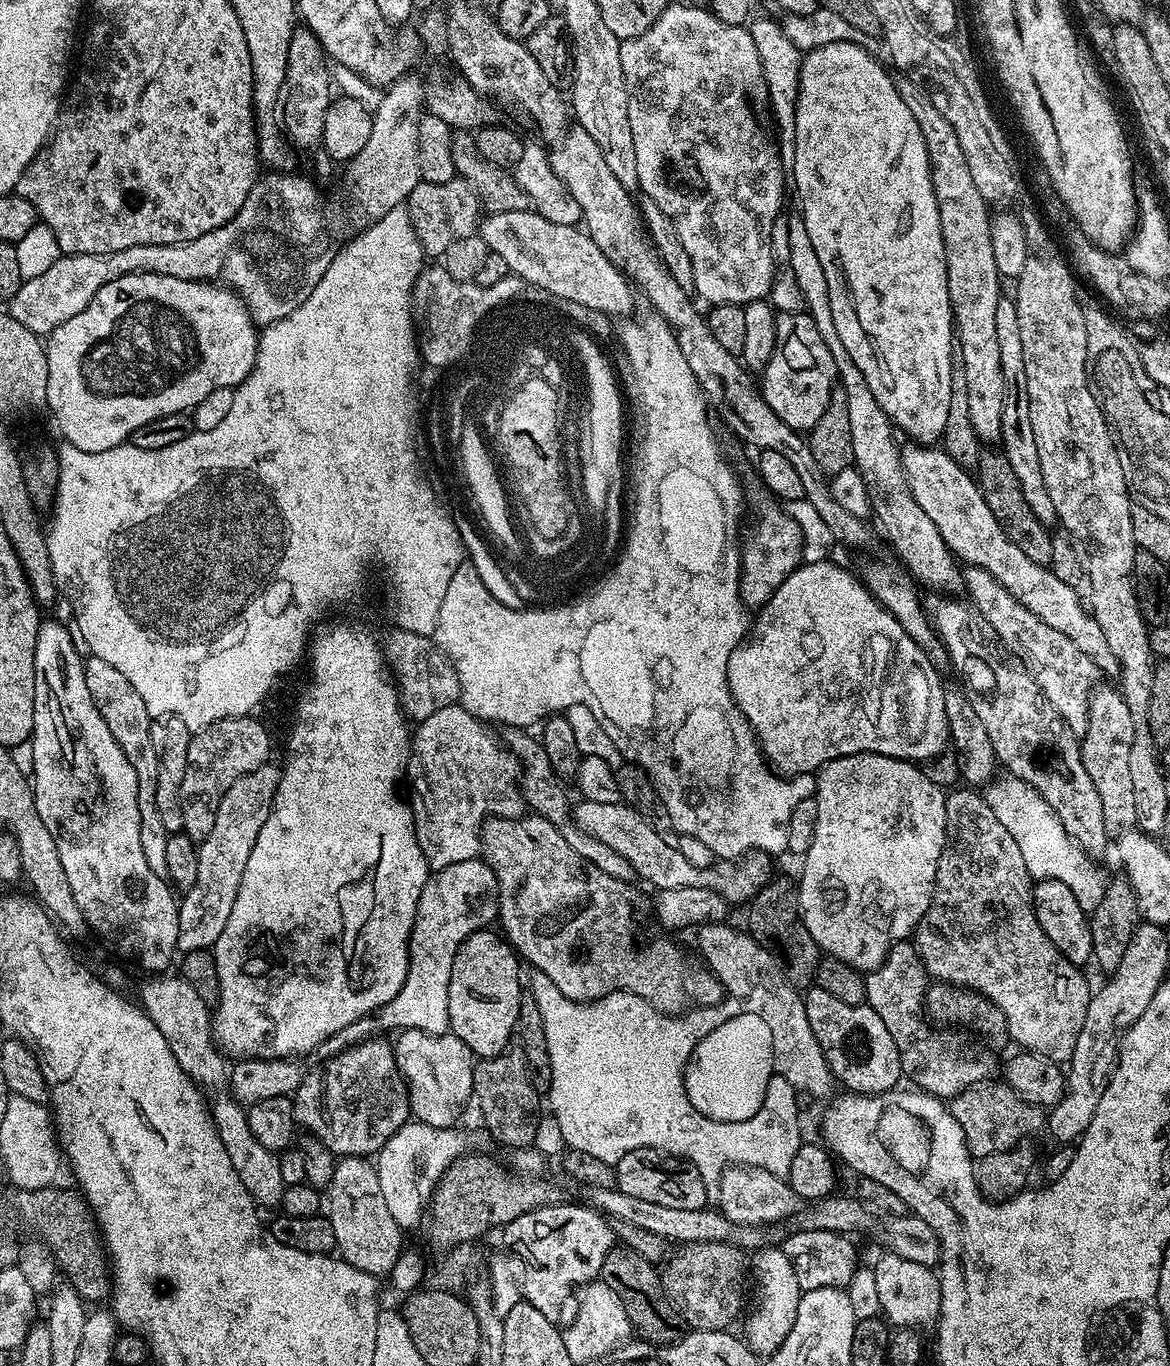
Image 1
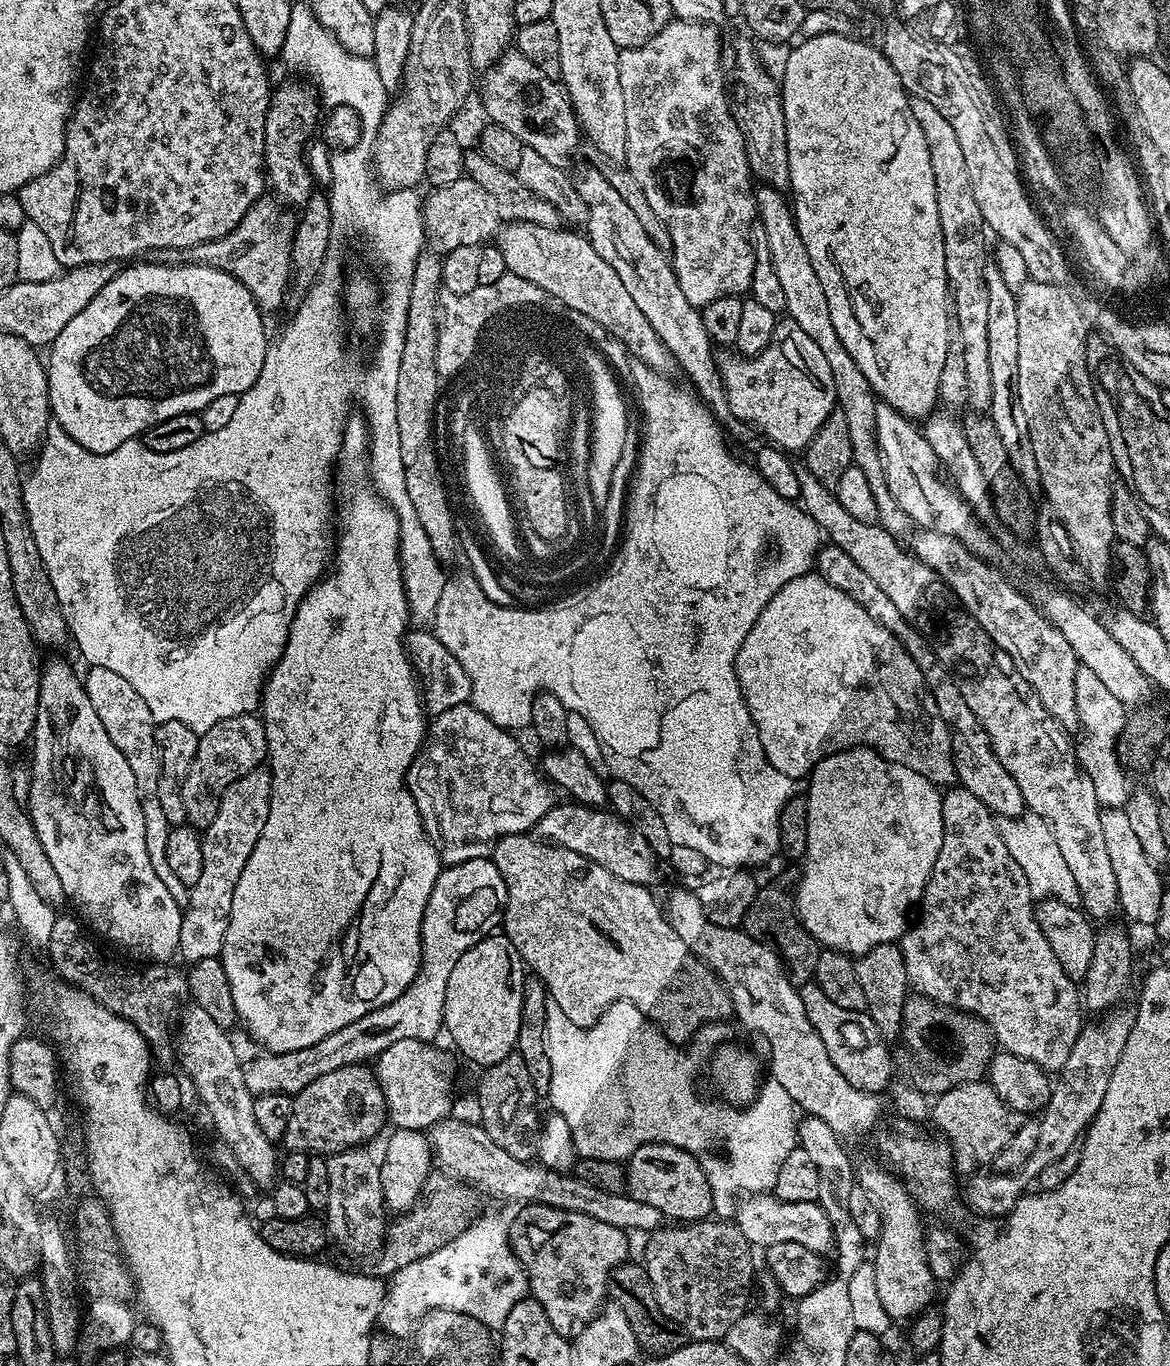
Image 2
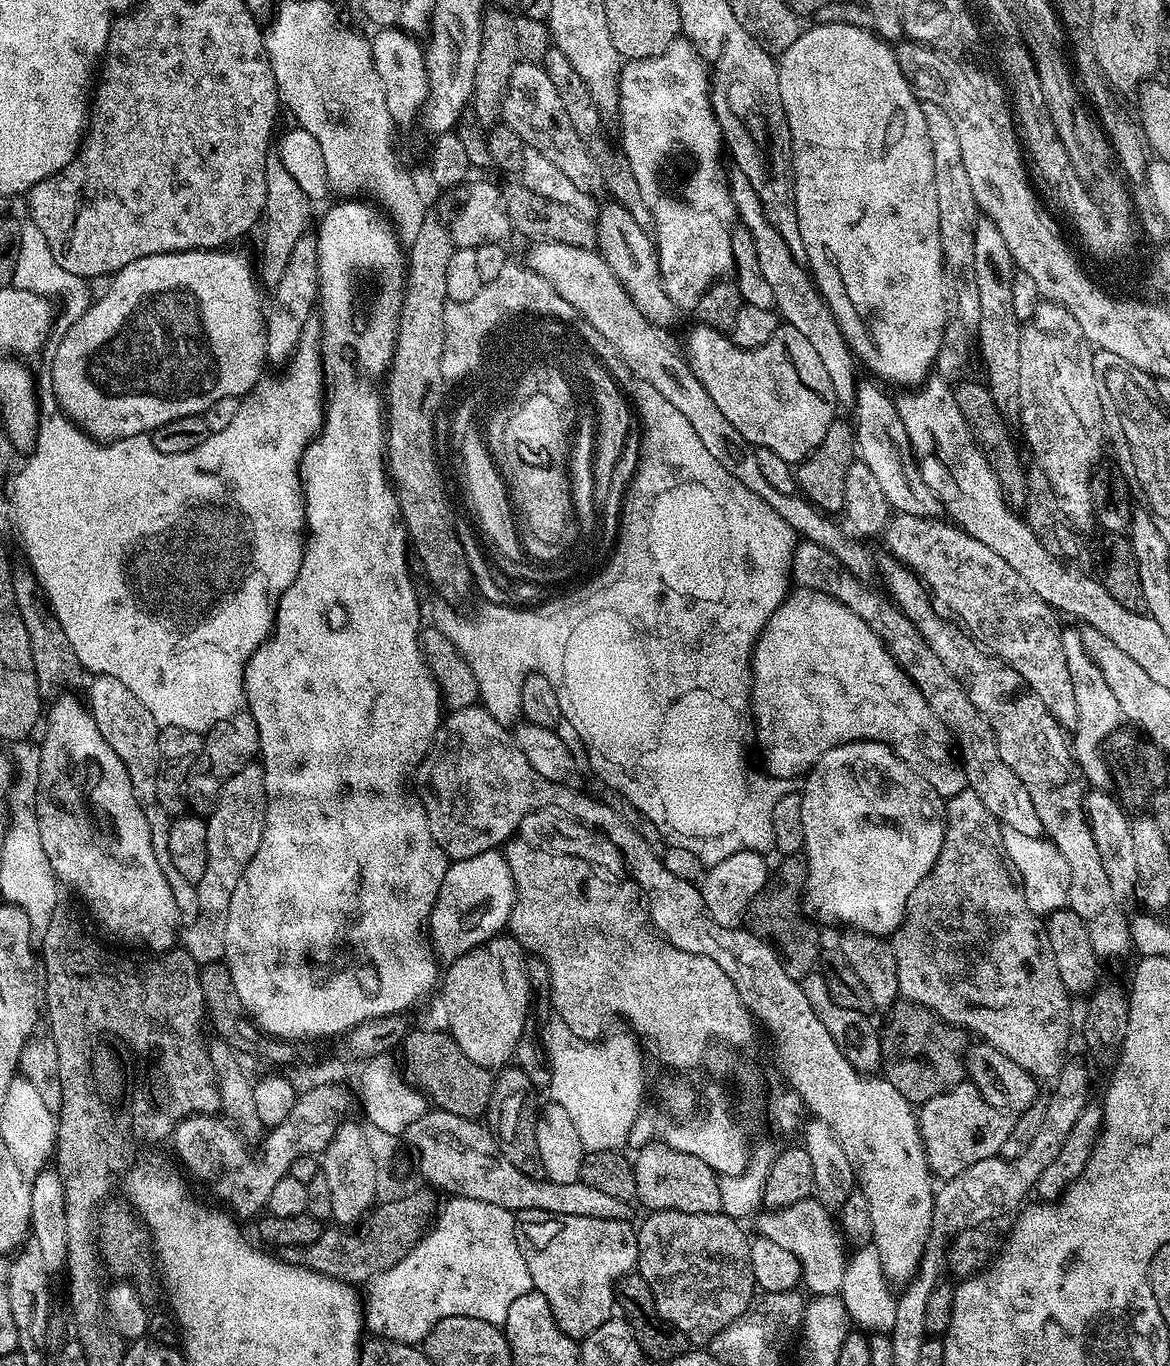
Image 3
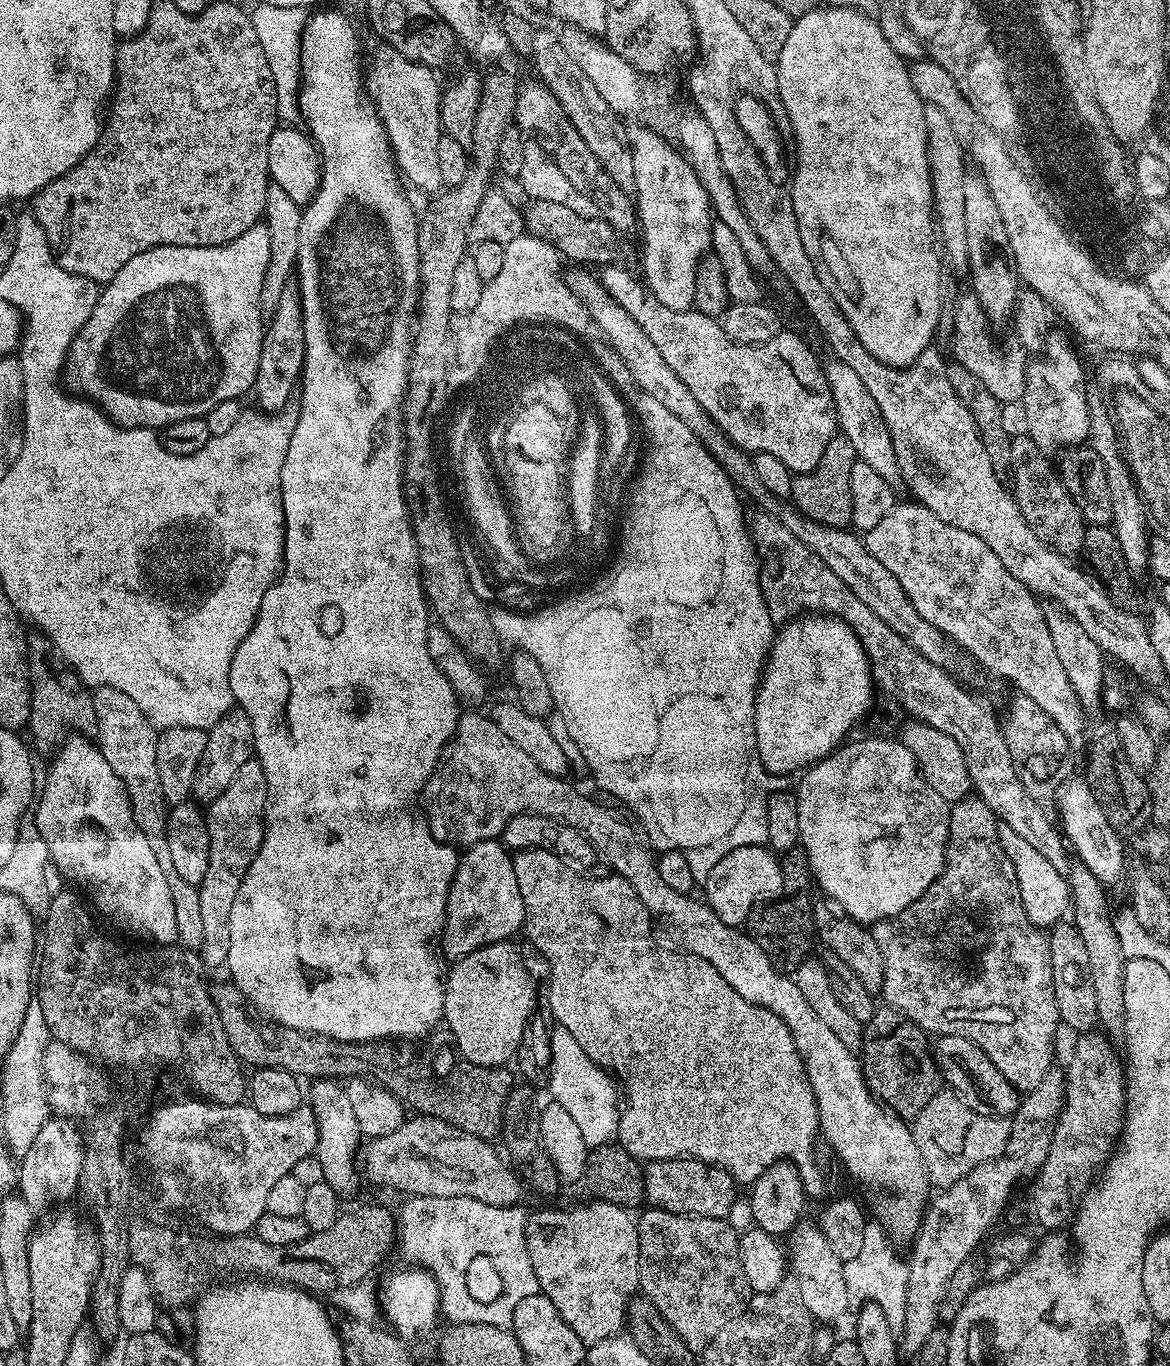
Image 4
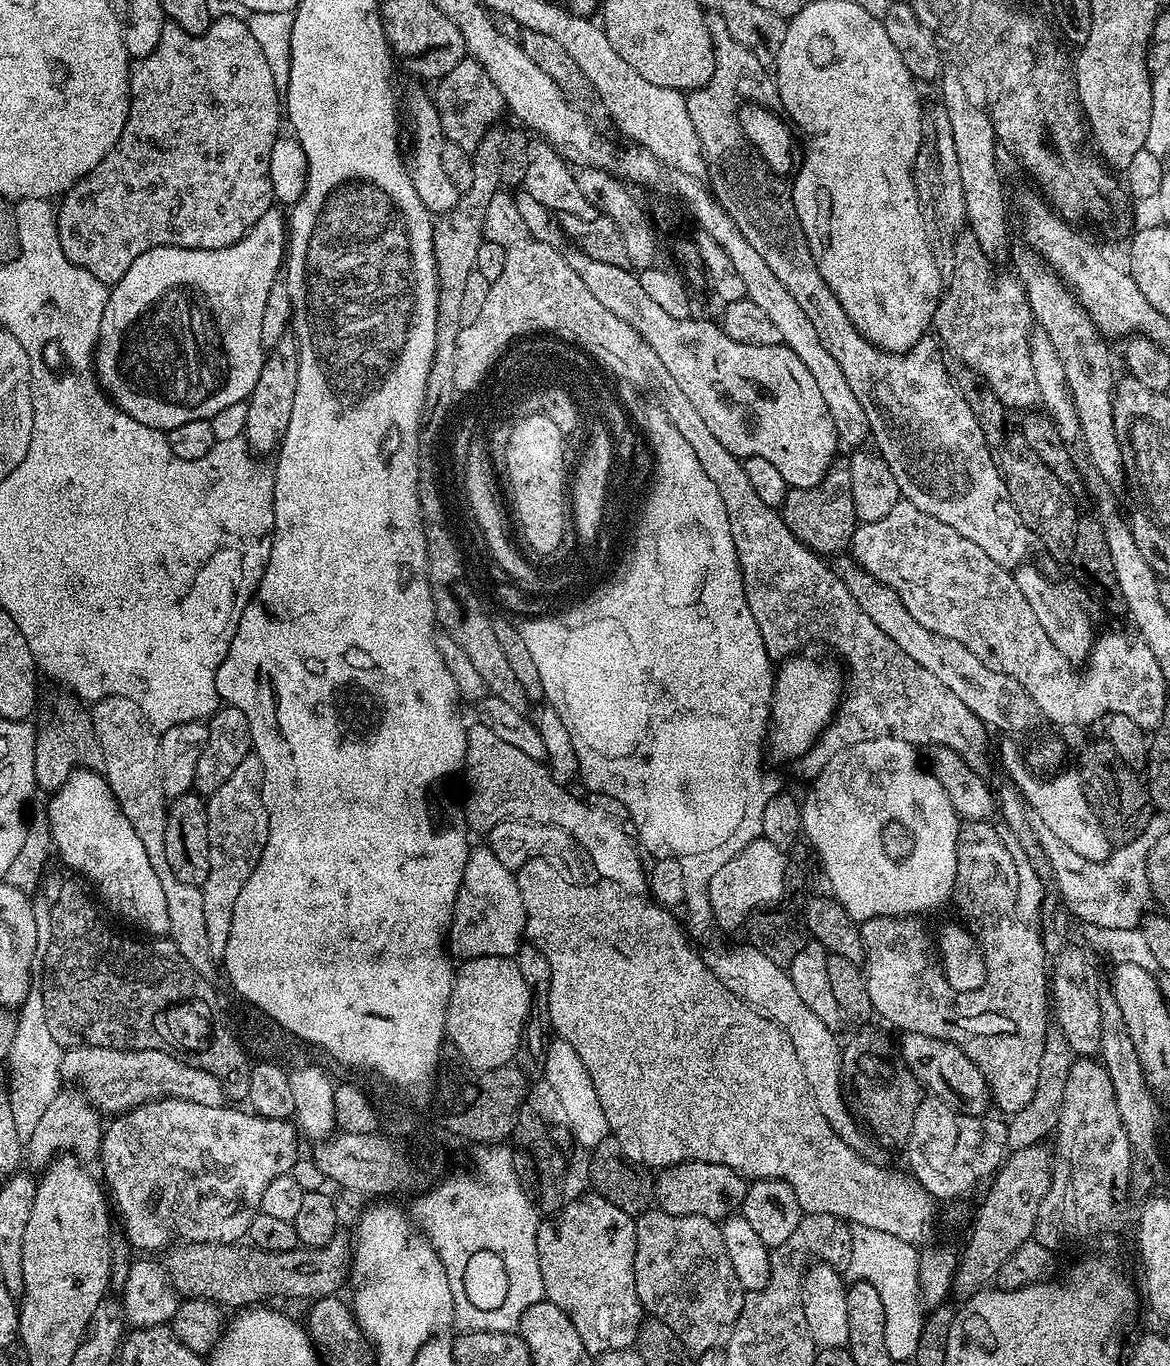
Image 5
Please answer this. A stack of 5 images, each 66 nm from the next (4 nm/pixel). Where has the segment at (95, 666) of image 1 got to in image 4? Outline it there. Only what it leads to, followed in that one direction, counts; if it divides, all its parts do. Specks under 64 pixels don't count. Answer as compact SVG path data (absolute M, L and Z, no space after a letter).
M95 689L92 692L92 701L96 715L94 736L98 741L100 752L106 758L106 762L110 762L110 770L114 770L114 774L118 774L118 778L124 784L134 814L134 822L138 830L146 834L146 842L150 842L150 850L154 850L154 858L158 858L162 874L166 874L166 886L170 886L170 898L174 900L174 919L178 921L178 941L189 950L199 949L202 942L202 906L198 906L200 889L197 885L178 878L166 842L168 808L162 794L162 782L158 782L156 753L158 729L148 721L146 714L142 714L138 702L134 702L134 698L130 698L122 690Z

